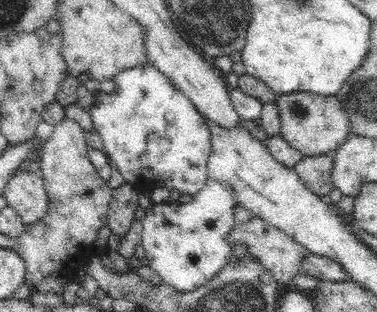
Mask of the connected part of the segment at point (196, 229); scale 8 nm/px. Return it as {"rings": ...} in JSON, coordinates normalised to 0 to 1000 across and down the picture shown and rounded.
{"rings":[[[549,571],[541,603],[509,622],[509,644],[462,657],[456,651],[414,651],[408,667],[385,673],[387,689],[374,705],[374,785],[385,824],[424,891],[477,936],[504,936],[528,917],[541,917],[570,878],[578,878],[618,827],[613,776],[602,769],[605,747],[629,712],[621,702],[621,660],[631,660],[618,609],[570,571]]]}

